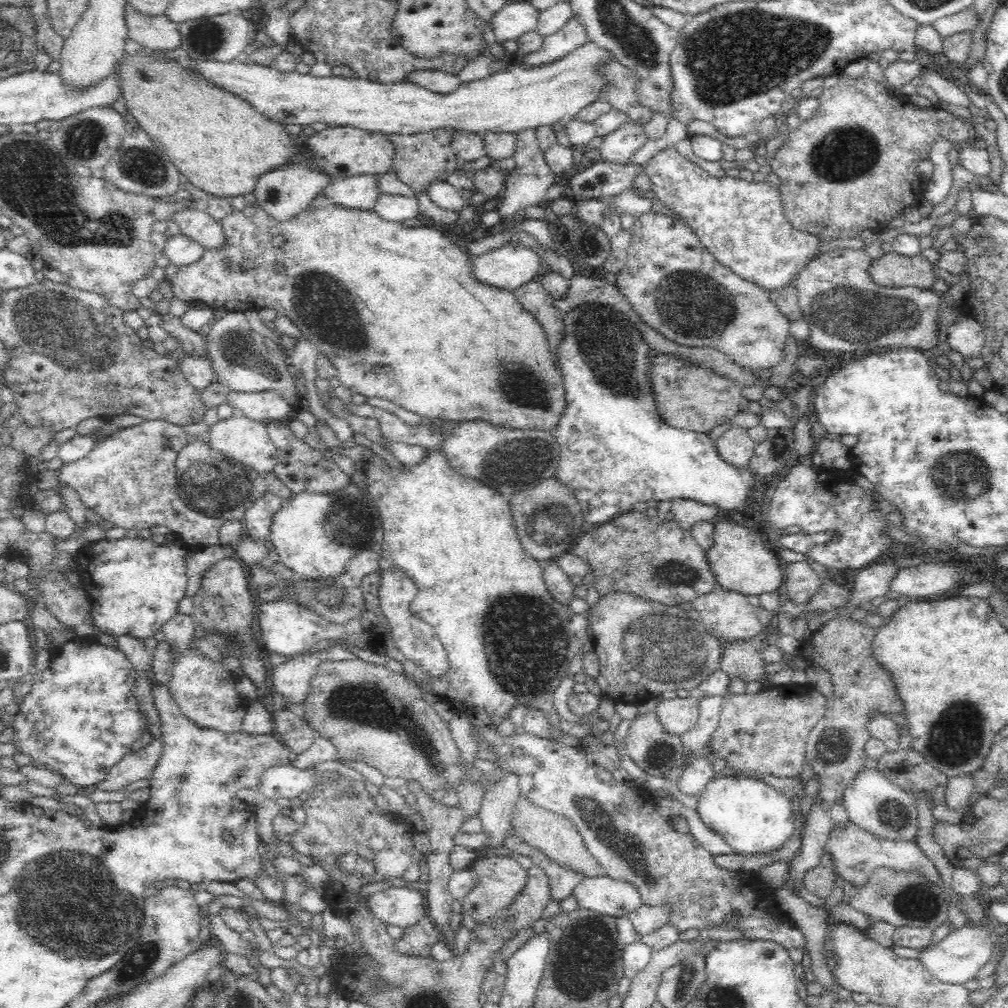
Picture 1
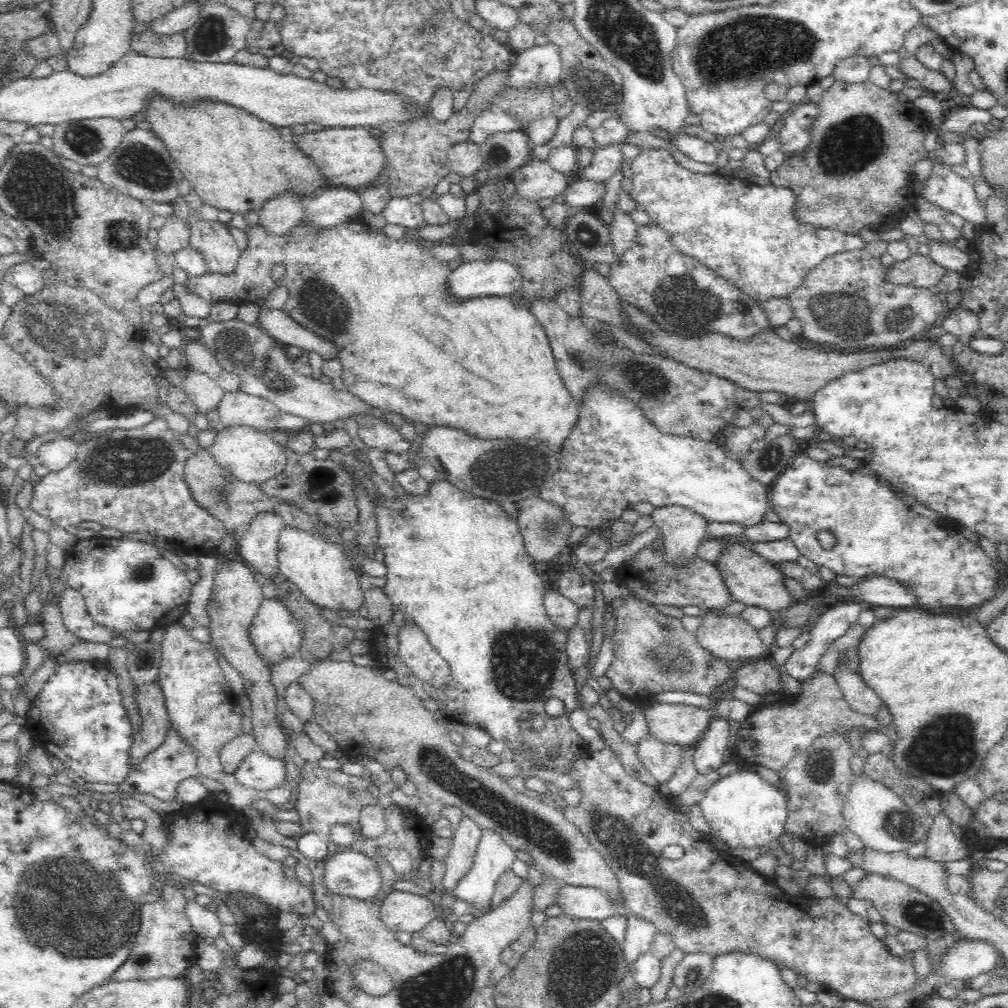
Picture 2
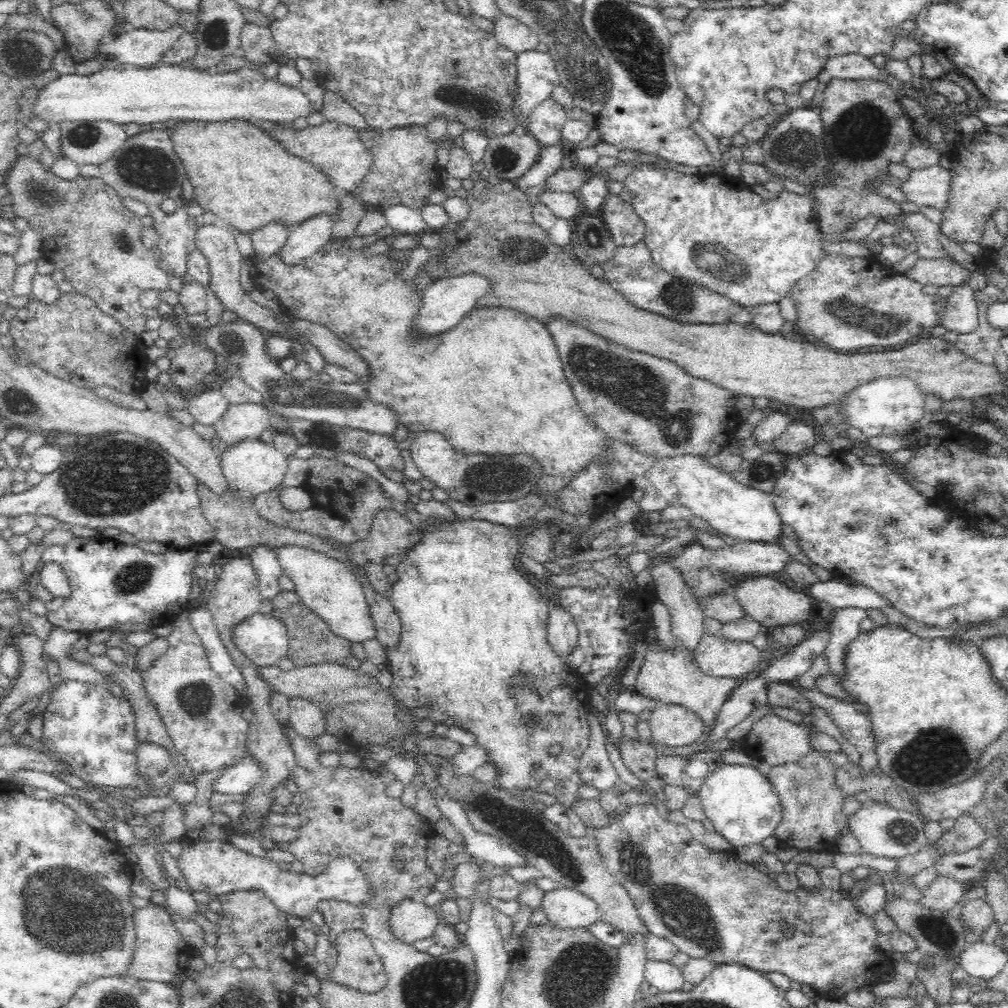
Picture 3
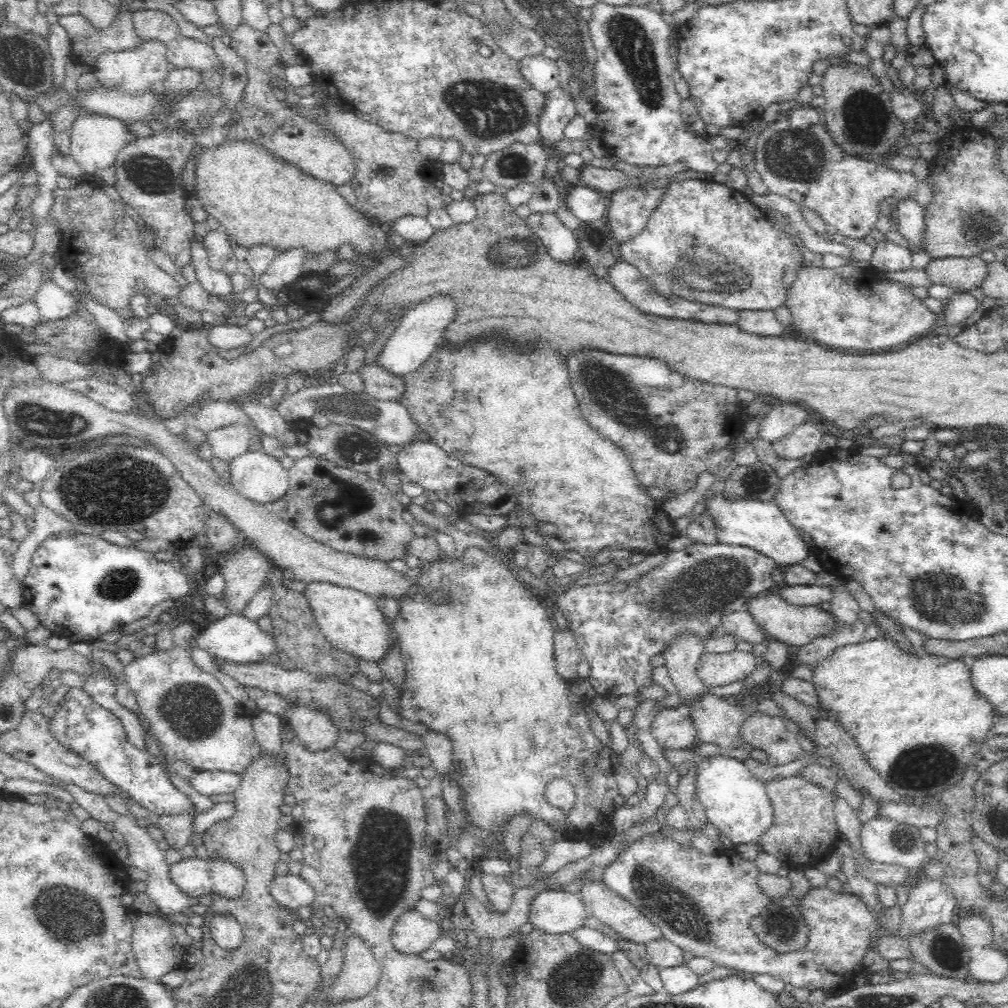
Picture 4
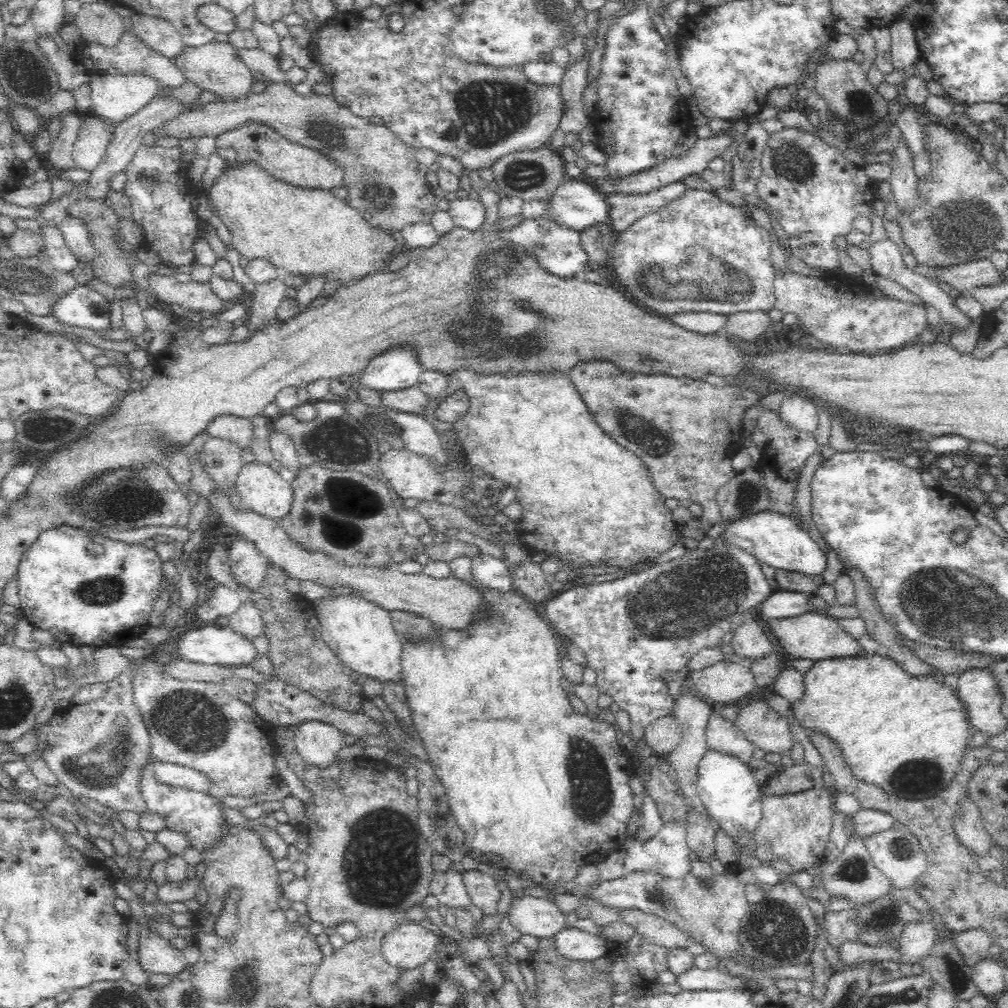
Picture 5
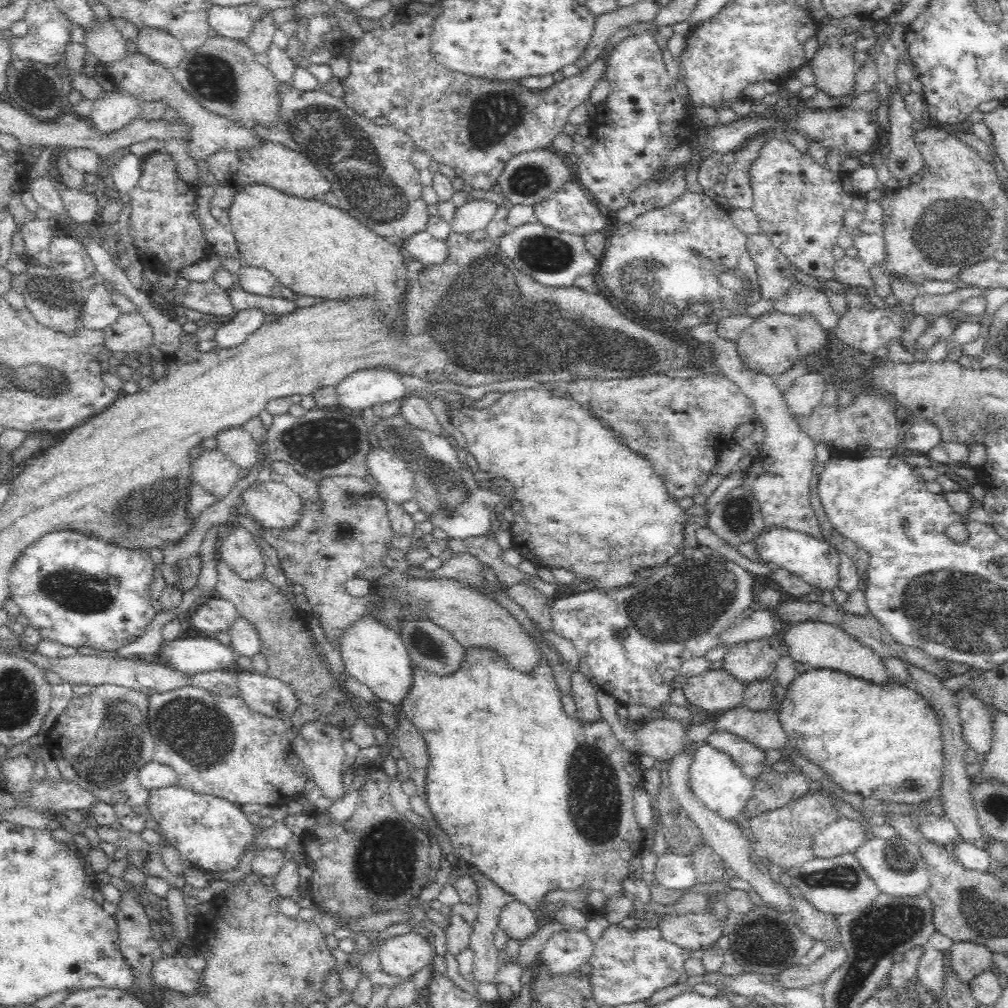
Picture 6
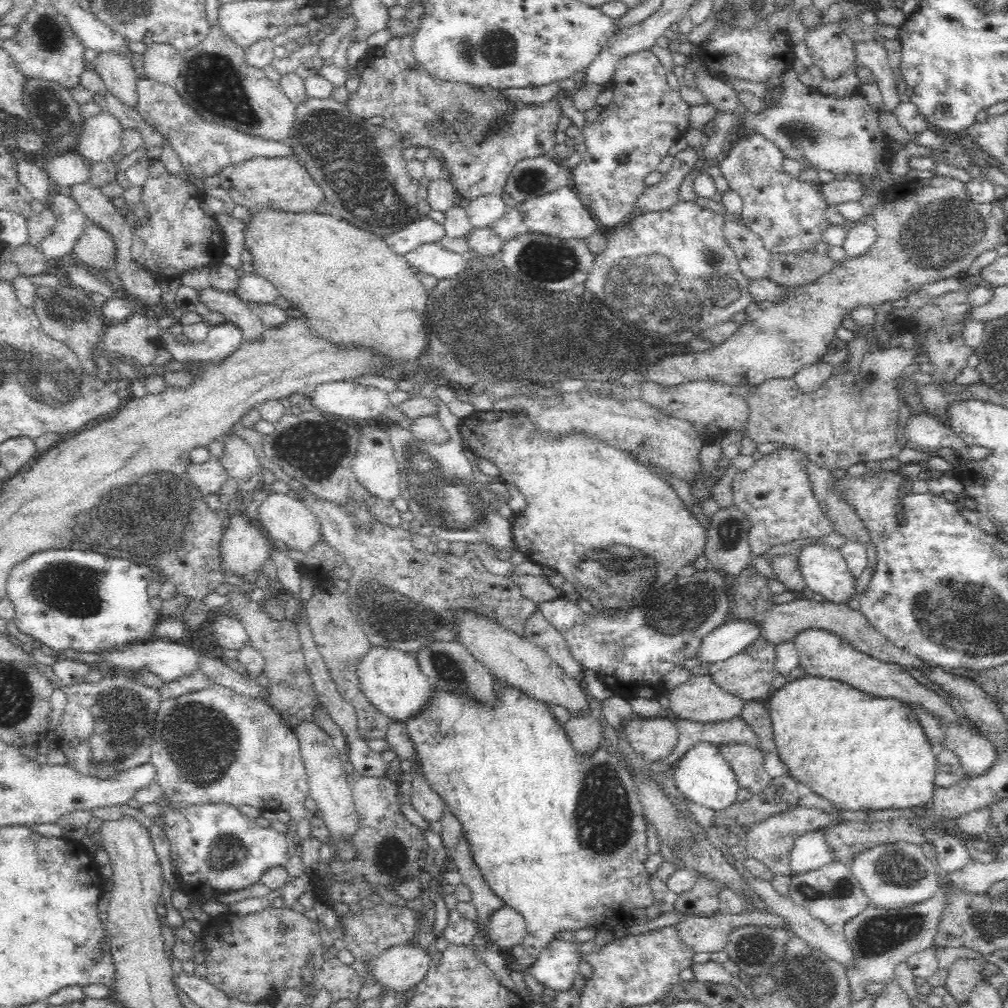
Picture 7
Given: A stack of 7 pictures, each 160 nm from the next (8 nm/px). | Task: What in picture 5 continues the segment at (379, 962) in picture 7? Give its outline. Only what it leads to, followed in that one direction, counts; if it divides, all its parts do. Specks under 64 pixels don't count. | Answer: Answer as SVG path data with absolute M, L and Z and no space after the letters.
M405 920L385 934L381 942L382 958L396 969L412 970L430 960L440 940L439 932Z

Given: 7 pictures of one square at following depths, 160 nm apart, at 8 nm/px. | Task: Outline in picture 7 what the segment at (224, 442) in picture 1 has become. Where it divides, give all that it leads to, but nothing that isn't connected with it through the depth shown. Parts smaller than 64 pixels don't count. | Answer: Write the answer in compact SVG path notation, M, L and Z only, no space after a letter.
M269 491L266 502L260 506L260 521L270 533L272 540L281 542L291 552L308 554L323 536L320 521L313 512L304 504L303 500L296 496L276 494Z

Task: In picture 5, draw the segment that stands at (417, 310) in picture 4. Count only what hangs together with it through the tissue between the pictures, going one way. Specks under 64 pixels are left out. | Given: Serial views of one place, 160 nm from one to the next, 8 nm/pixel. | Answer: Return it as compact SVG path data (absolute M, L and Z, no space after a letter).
M391 349L368 363L356 378L356 384L380 395L418 385L420 374L422 370L414 353L408 349Z

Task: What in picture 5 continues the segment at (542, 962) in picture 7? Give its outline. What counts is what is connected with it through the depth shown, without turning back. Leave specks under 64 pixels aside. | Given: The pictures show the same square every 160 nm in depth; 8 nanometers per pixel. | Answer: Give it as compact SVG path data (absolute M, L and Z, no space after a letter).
M566 926L551 936L555 954L568 960L591 962L606 956L609 943L598 935L590 934L581 929Z

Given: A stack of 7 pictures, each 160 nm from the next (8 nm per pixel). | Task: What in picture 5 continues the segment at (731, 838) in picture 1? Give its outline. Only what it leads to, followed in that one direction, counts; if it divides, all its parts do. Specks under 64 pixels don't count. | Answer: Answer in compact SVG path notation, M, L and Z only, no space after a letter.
M708 750L699 762L697 788L702 803L711 817L721 824L723 830L734 840L744 840L744 835L751 835L762 818L760 786L755 784L755 781L752 769L731 754Z

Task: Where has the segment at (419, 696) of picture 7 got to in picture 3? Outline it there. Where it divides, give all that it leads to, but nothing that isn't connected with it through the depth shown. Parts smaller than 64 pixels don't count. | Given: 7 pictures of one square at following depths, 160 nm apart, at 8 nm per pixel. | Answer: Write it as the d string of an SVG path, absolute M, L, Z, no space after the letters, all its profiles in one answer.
M283 545L277 549L276 556L283 574L294 582L294 590L303 603L327 624L334 636L362 645L377 638L364 585L348 567L326 555L299 546Z

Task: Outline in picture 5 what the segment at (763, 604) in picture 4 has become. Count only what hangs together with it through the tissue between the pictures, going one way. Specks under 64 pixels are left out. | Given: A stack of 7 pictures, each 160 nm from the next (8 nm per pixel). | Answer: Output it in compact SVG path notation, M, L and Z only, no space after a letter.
M808 610L800 616L794 616L794 618L772 620L766 627L777 642L777 647L796 659L806 658L806 660L812 660L812 662L820 662L820 660L864 658L866 656L866 652L860 643L841 628L837 619L828 614L824 615Z

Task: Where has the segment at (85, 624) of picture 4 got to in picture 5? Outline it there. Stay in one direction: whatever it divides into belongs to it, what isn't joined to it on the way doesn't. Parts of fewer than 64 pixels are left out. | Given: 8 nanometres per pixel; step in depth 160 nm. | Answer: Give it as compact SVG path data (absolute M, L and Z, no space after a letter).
M62 525L50 528L29 546L16 569L19 594L19 608L36 628L53 634L60 642L91 647L121 646L136 637L142 637L143 630L150 626L150 612L160 591L162 561L154 548L143 543L127 544L111 540L94 531Z

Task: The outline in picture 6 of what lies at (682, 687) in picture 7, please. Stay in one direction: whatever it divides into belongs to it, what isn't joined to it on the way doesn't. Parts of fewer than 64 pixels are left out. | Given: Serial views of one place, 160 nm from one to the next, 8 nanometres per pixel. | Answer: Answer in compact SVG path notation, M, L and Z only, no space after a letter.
M720 668L688 678L683 691L686 704L716 716L738 707L743 701L745 687Z

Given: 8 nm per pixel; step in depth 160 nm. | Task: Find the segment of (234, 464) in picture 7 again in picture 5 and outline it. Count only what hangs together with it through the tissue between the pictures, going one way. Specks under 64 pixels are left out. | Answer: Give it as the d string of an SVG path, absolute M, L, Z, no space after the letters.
M221 417L217 419L206 432L212 438L221 438L235 444L241 452L251 447L253 437L250 419L236 419L236 417Z

